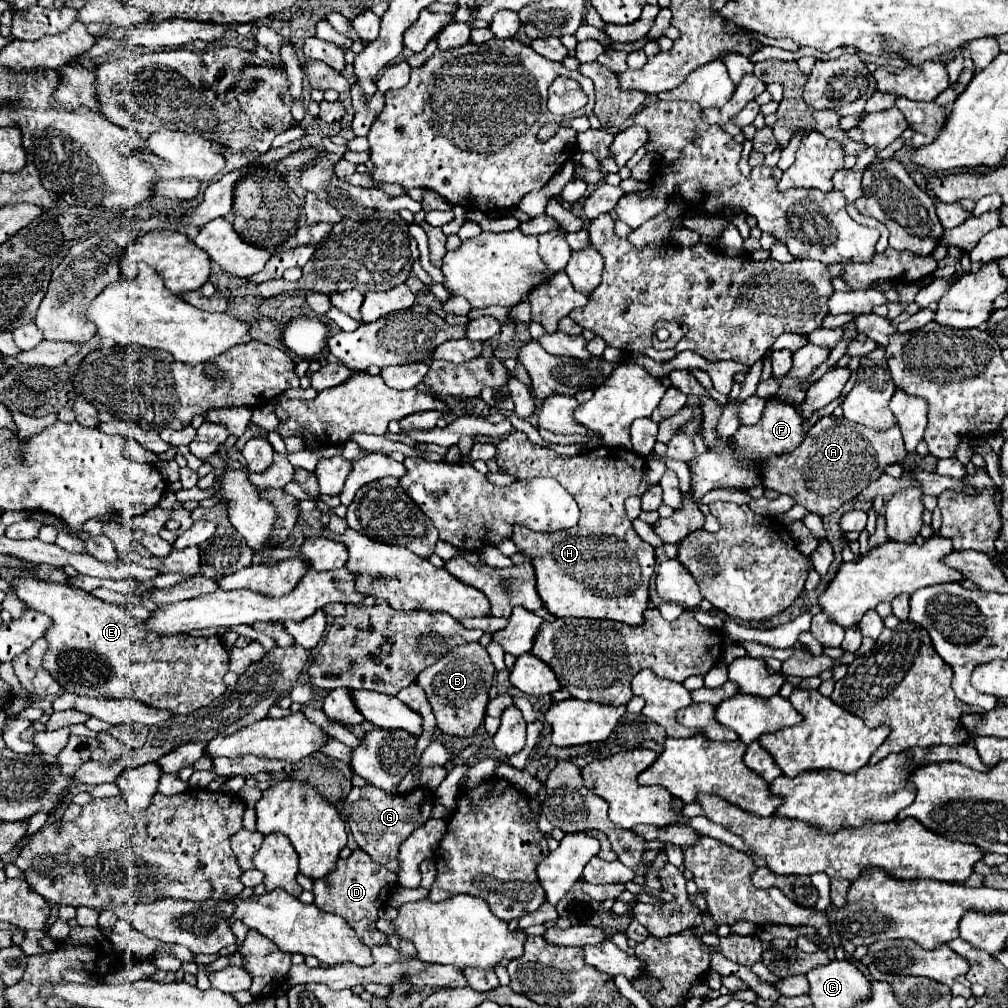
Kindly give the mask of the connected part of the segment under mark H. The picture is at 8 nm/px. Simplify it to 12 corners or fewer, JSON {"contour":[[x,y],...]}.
{"contour":[[512,431],[501,473],[554,477],[580,505],[564,533],[516,527],[554,617],[642,625],[654,547],[624,501],[644,459],[558,455]]}

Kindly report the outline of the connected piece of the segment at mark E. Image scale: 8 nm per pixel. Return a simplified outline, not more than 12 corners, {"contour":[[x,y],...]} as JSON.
{"contour":[[76,587],[12,589],[66,691],[176,715],[226,691],[220,637],[154,635]]}

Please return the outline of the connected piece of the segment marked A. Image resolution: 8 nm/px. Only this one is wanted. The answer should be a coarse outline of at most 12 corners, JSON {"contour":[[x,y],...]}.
{"contour":[[822,417],[762,483],[830,515],[908,455],[898,427]]}

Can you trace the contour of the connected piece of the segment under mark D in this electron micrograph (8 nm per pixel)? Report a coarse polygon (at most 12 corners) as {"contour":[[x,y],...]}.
{"contour":[[356,849],[314,881],[314,905],[344,917],[368,947],[396,873]]}

